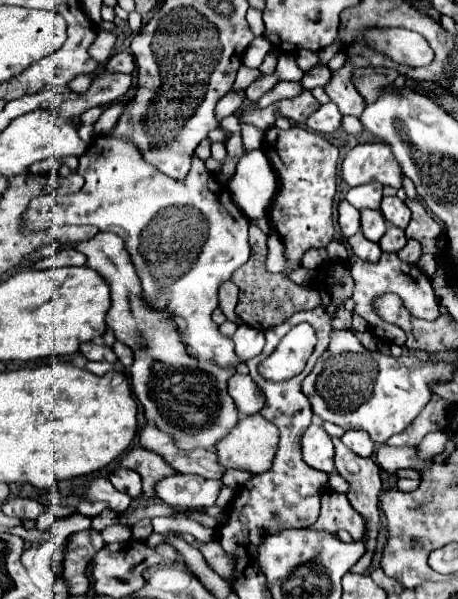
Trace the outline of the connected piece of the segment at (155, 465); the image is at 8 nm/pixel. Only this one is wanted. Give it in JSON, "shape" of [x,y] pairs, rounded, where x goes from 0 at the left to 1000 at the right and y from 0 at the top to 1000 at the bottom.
{"shape":[[[293,746],[284,750],[271,763],[266,763],[266,776],[279,783],[297,783],[297,790],[306,790],[310,806],[314,806],[314,820],[310,820],[310,833],[328,833],[341,830],[336,813],[349,800],[380,793],[384,786],[376,786],[376,780],[367,780],[367,773],[358,773],[354,760],[341,760],[336,753],[323,753],[314,746]]]}

